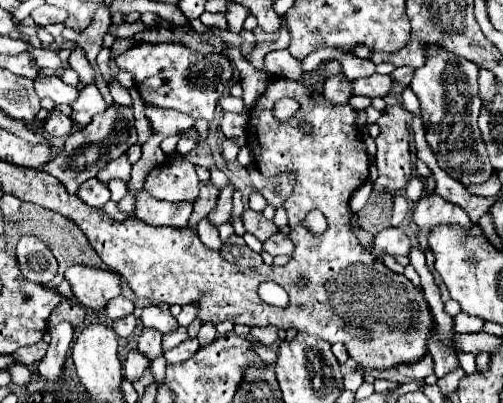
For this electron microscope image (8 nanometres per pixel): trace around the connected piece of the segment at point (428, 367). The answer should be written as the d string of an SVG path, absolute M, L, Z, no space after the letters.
M427 355L427 357L423 357L423 359L417 361L417 363L401 365L401 367L397 367L397 369L399 369L401 375L405 375L405 377L409 377L409 379L425 379L425 377L433 375L433 359Z

